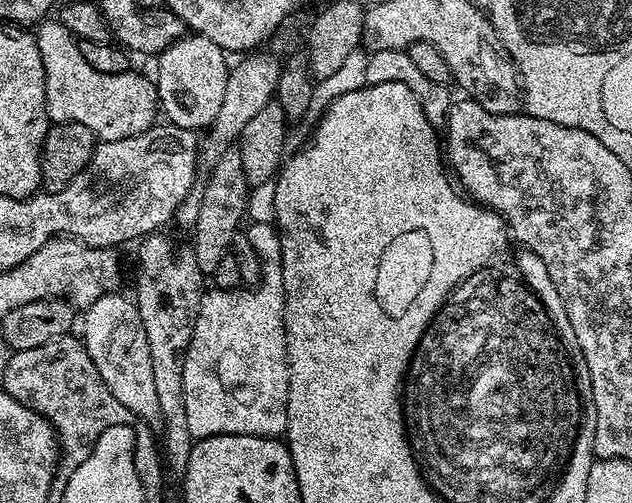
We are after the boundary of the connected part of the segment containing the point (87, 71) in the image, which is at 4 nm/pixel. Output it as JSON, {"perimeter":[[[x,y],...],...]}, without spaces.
{"perimeter":[[[51,16],[38,23],[34,31],[35,43],[41,52],[41,64],[45,68],[45,100],[47,101],[47,116],[52,123],[76,122],[85,124],[95,133],[96,139],[105,142],[125,140],[129,136],[137,136],[156,125],[155,113],[160,113],[159,92],[154,81],[151,82],[143,74],[134,74],[134,69],[127,69],[120,74],[97,72],[89,60],[81,52],[75,35],[65,28],[65,24],[58,17]]]}

